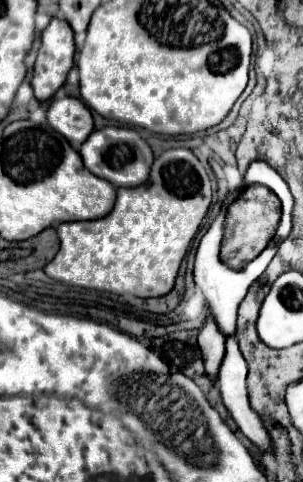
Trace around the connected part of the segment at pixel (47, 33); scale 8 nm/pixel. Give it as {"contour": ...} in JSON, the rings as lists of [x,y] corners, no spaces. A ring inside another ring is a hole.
{"contour":[[[52,18],[42,32],[42,46],[34,64],[32,88],[40,102],[50,100],[58,88],[66,82],[68,72],[74,66],[74,32],[66,20]]]}

